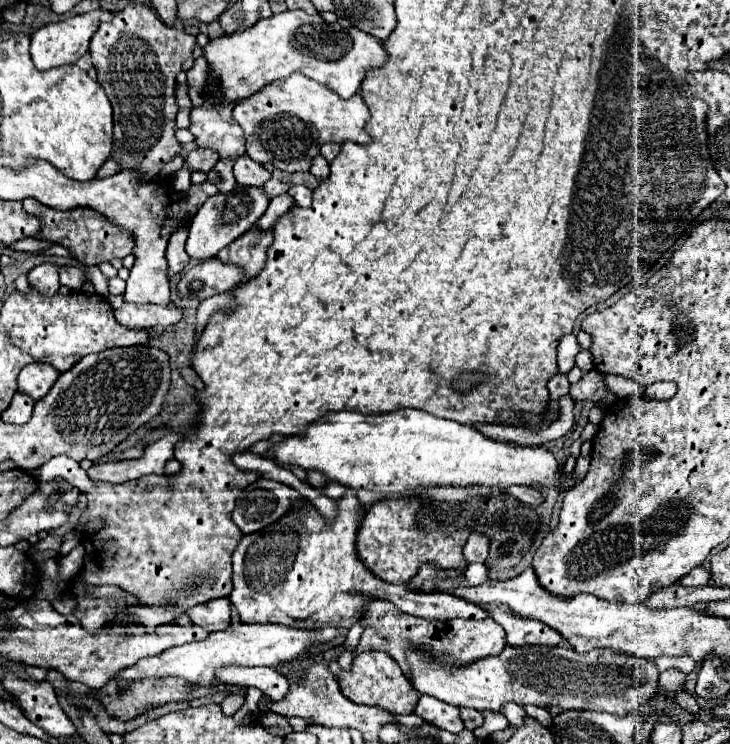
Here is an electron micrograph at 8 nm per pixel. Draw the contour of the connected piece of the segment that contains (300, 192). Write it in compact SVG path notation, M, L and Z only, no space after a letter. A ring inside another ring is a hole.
M292 186L288 190L288 194L294 198L296 206L302 206L302 208L308 208L312 204L312 190L306 188L306 186Z

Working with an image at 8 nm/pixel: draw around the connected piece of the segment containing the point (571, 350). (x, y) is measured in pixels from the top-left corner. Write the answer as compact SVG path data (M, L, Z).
M568 334L560 340L560 346L558 346L558 366L560 366L560 374L568 374L574 366L576 366L576 354L580 352L580 346L578 346L578 340L574 334Z

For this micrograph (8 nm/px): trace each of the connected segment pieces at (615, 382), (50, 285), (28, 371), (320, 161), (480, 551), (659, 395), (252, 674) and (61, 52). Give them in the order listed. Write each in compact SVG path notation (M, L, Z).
M610 374L606 376L606 386L608 386L608 390L612 390L620 398L632 396L632 394L642 394L644 392L644 386L640 386L638 382L626 380L622 376L610 376Z
M40 264L28 272L28 284L42 292L42 296L54 296L60 288L58 282L58 266L54 264Z
M32 362L26 368L22 368L22 372L18 376L18 390L26 392L34 400L40 400L54 386L58 376L60 376L60 372L56 368L52 368L52 364Z
M316 156L316 158L312 160L312 168L310 168L310 172L312 172L318 180L326 180L326 176L328 176L328 172L330 172L330 168L328 168L328 160L326 160L324 156Z
M474 532L464 546L464 562L466 566L470 566L474 562L484 562L486 556L488 556L488 540L486 536L478 536L478 532Z
M656 382L652 386L646 386L646 398L652 400L666 400L676 394L676 384L674 382Z
M246 666L220 668L218 680L240 686L254 686L272 700L282 700L288 694L288 680L284 680L278 672L274 672L274 668L246 668Z
M92 10L88 14L74 16L64 22L50 22L50 24L42 26L38 32L32 34L30 56L32 56L34 66L38 70L50 70L50 68L64 66L64 64L76 64L76 60L86 54L88 42L90 42L92 34L98 30L98 26L102 22L110 22L112 18L114 18L114 12L110 12L110 10Z

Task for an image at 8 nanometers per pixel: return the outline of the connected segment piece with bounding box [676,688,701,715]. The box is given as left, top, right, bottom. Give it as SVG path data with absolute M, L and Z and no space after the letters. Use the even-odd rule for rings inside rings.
M680 688L680 690L676 692L676 702L678 702L682 708L687 709L694 715L699 714L701 711L701 708L698 705L696 699L687 693L684 688Z

